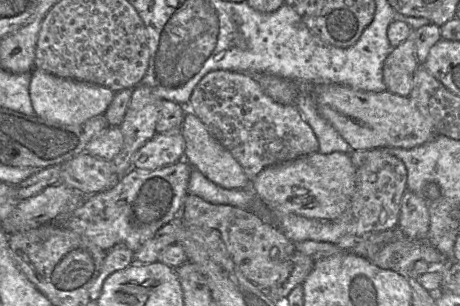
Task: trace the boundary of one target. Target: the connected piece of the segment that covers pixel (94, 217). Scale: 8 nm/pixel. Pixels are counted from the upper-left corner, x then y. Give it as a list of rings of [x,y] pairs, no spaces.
[[[185,159],[156,170],[131,168],[119,179],[118,183],[108,191],[88,195],[82,204],[70,213],[61,213],[52,222],[60,227],[77,233],[104,251],[108,251],[118,244],[126,245],[136,252],[164,225],[178,219],[183,206],[192,166]]]

